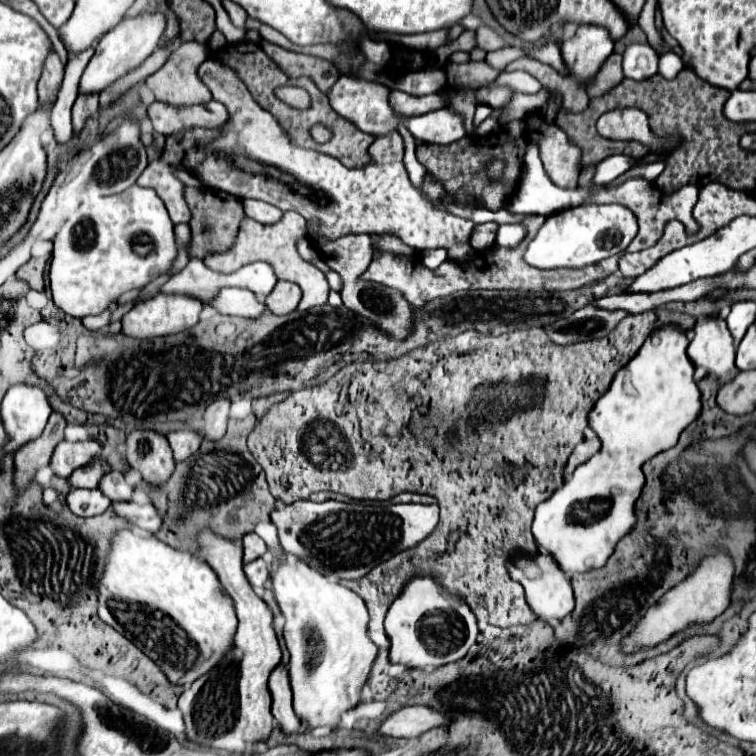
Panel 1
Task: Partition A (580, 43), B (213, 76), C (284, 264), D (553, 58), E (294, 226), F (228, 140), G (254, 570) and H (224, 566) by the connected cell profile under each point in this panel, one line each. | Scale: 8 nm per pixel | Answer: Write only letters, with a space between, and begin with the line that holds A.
A
B F
C E
D
G
H

